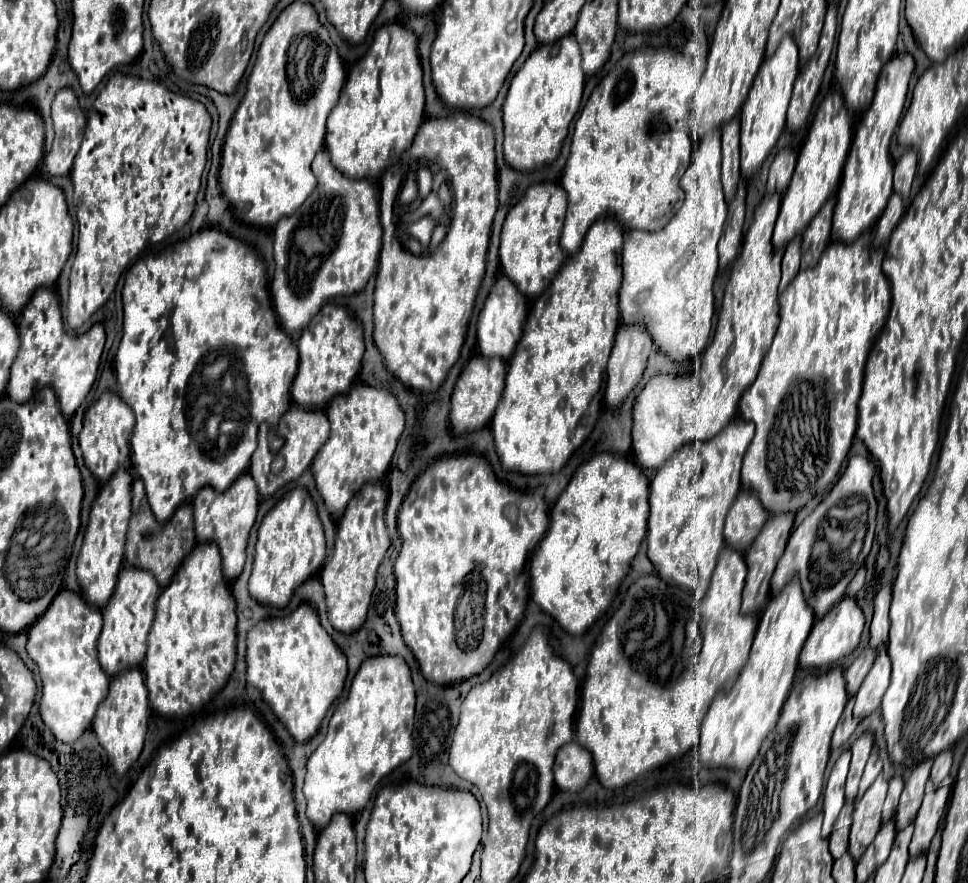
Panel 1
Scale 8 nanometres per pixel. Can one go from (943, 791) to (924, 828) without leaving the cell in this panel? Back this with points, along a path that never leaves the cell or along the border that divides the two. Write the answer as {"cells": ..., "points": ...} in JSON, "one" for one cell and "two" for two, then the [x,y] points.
{"cells":"one","points":[[934,810]]}

